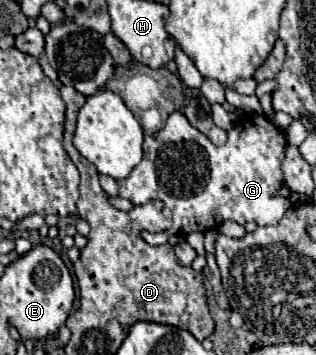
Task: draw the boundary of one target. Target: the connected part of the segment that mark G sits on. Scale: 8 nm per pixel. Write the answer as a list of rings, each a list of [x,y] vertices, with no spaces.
[[[174,111],[158,133],[144,137],[144,159],[126,179],[116,181],[118,197],[132,203],[158,199],[170,207],[170,229],[140,233],[148,245],[162,245],[170,235],[188,235],[192,231],[206,233],[218,229],[224,221],[236,221],[240,225],[246,225],[248,221],[272,225],[292,207],[286,197],[276,195],[284,183],[282,161],[286,147],[286,131],[264,115],[248,115],[230,129],[228,143],[216,147],[206,135],[192,127],[180,111]]]

